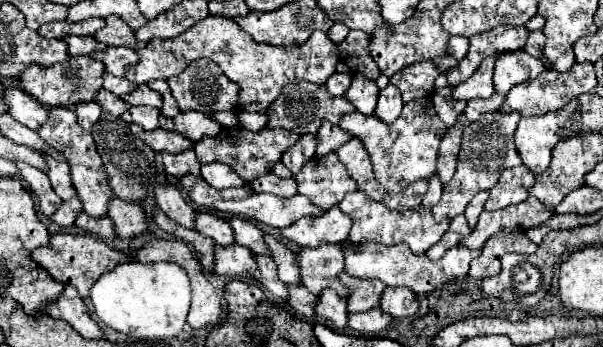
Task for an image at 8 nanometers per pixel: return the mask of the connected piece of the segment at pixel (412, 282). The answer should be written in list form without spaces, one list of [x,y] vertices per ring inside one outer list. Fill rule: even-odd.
[[[360,243],[354,247],[352,245],[344,247],[346,271],[350,275],[360,279],[380,279],[388,287],[408,287],[414,293],[428,293],[452,279],[464,277],[468,273],[470,261],[478,255],[480,251],[470,251],[470,249],[464,249],[462,245],[448,249],[440,261],[430,261],[426,255],[414,255],[404,243],[394,247],[386,247],[380,243]]]

